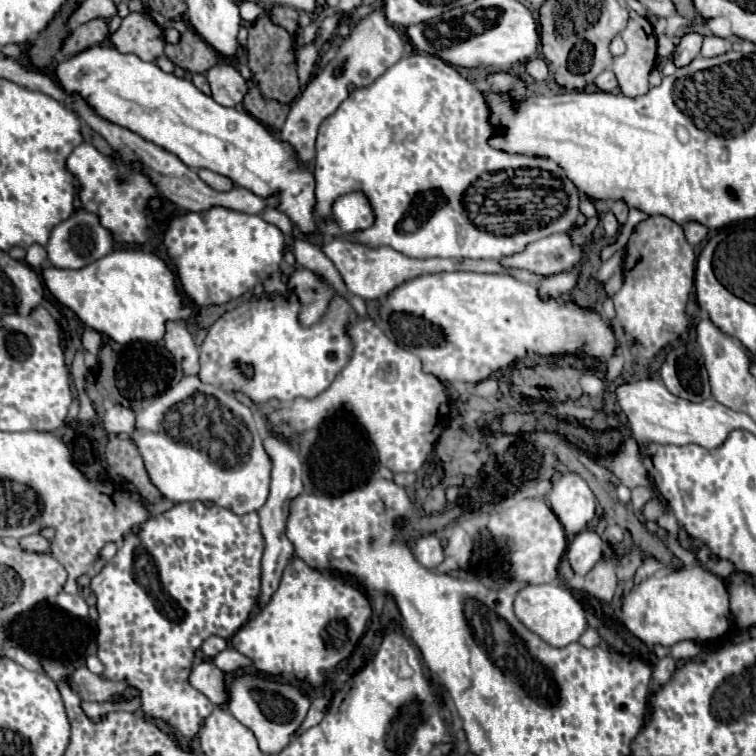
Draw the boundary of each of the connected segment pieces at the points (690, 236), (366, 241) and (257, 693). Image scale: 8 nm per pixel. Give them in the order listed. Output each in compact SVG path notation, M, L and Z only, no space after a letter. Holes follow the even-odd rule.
M690 221L684 225L684 233L686 233L686 239L690 245L700 245L706 239L708 229L696 221Z
M418 53L418 55L410 55L410 57L402 57L396 65L392 65L382 77L378 77L378 81L374 81L374 85L366 87L366 89L356 89L340 107L338 111L328 117L322 125L320 125L320 131L318 131L318 139L316 139L316 161L314 161L314 179L316 179L316 215L324 221L330 221L332 219L332 205L338 197L346 195L346 193L352 193L352 191L360 191L366 195L366 199L370 201L370 207L374 211L374 223L372 227L368 229L362 229L362 231L354 231L350 233L350 239L354 243L362 243L362 245L368 245L368 247L380 247L380 245L388 245L412 259L502 259L502 257L508 257L508 255L514 255L514 253L520 253L530 241L538 241L542 237L548 237L552 233L566 233L570 231L574 225L576 225L576 217L578 217L578 191L574 187L574 183L566 177L566 173L554 165L554 161L550 159L540 159L540 157L524 157L524 155L510 155L510 153L504 153L504 151L498 151L494 147L488 145L488 137L492 135L492 127L488 123L488 109L486 109L486 99L482 95L482 91L462 79L458 75L458 71L444 63L442 59L434 57L434 55L424 55L424 53ZM506 169L540 169L546 173L546 181L532 181L532 187L528 185L526 187L526 205L520 205L520 211L518 215L510 215L510 223L508 223L508 229L494 229L494 231L488 231L488 229L482 229L478 227L470 217L468 217L468 211L464 209L462 205L462 197L466 193L466 189L482 175L482 173L496 173L496 171L506 171Z
M242 675L228 683L226 707L242 725L246 725L256 735L258 745L266 755L276 755L290 743L290 737L304 721L310 699L292 685L282 685L258 675Z

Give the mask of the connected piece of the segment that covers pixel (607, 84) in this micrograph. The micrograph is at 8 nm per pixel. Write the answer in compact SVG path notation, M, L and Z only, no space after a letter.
M602 71L596 77L596 85L602 91L614 91L614 89L618 89L618 81L616 81L616 75L612 71Z

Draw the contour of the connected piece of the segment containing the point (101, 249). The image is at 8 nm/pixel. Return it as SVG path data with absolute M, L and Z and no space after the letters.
M78 209L74 211L66 221L58 223L52 229L50 241L46 245L46 253L48 253L48 263L52 267L58 269L82 269L88 263L94 263L96 259L102 259L104 255L108 255L114 247L114 237L112 231L104 229L100 225L100 217L96 213L90 213L86 209Z

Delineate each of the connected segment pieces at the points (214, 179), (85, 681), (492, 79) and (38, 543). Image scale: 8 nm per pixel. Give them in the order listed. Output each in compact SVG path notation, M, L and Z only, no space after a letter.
M198 169L198 175L200 175L200 179L202 179L206 185L210 185L210 187L216 189L216 191L230 191L230 189L234 187L232 179L224 177L224 175L218 175L218 173L214 173L214 171Z
M86 665L75 668L68 679L68 685L84 699L84 701L108 701L114 695L120 695L126 685L114 681L102 681L98 675L90 673Z
M494 73L494 75L488 75L488 85L490 85L490 91L496 91L496 93L502 93L502 91L508 91L514 95L514 99L522 99L528 95L528 89L526 85L510 75L510 73Z
M38 533L22 537L22 539L18 541L18 545L20 545L22 549L26 549L26 551L34 551L34 553L44 553L44 551L50 549L50 541L44 539L44 537L38 535Z

